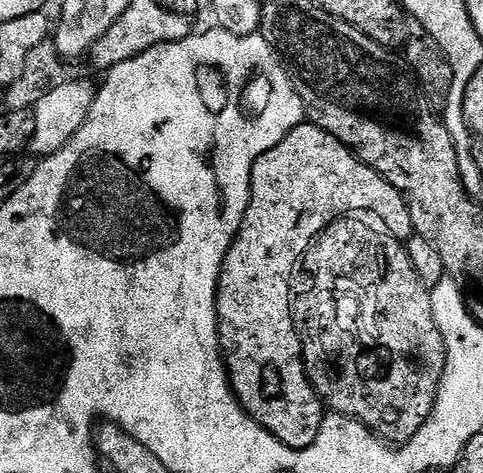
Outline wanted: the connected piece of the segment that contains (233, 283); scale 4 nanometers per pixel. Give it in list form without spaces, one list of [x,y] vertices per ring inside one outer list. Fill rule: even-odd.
[[[306,120],[296,126],[254,164],[249,207],[241,230],[221,265],[221,279],[217,281],[217,334],[221,338],[221,357],[225,360],[233,397],[249,417],[290,448],[305,449],[315,443],[327,413],[321,395],[305,370],[305,360],[298,353],[297,338],[294,338],[289,322],[289,306],[285,306],[285,285],[293,261],[301,250],[305,250],[305,242],[309,242],[317,230],[332,230],[342,222],[360,223],[373,234],[389,238],[398,249],[406,249],[406,242],[415,233],[414,227],[407,224],[408,220],[409,205],[403,195],[379,176],[379,172],[368,169],[365,163],[350,154],[335,136],[323,132],[323,128],[314,126],[312,121]],[[345,210],[376,210],[377,214],[344,214]]]

